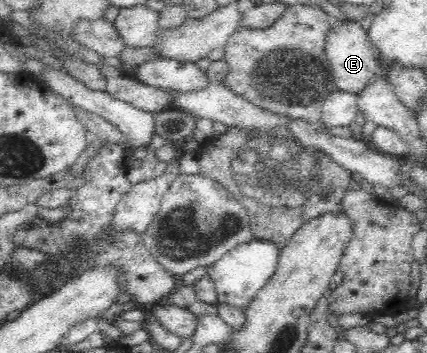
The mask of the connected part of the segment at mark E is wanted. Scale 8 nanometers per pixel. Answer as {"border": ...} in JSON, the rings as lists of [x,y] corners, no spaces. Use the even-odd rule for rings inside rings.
{"border":[[[343,19],[335,21],[325,35],[325,53],[332,70],[332,79],[339,90],[359,94],[378,71],[375,48],[368,37],[368,30],[359,21]]]}

